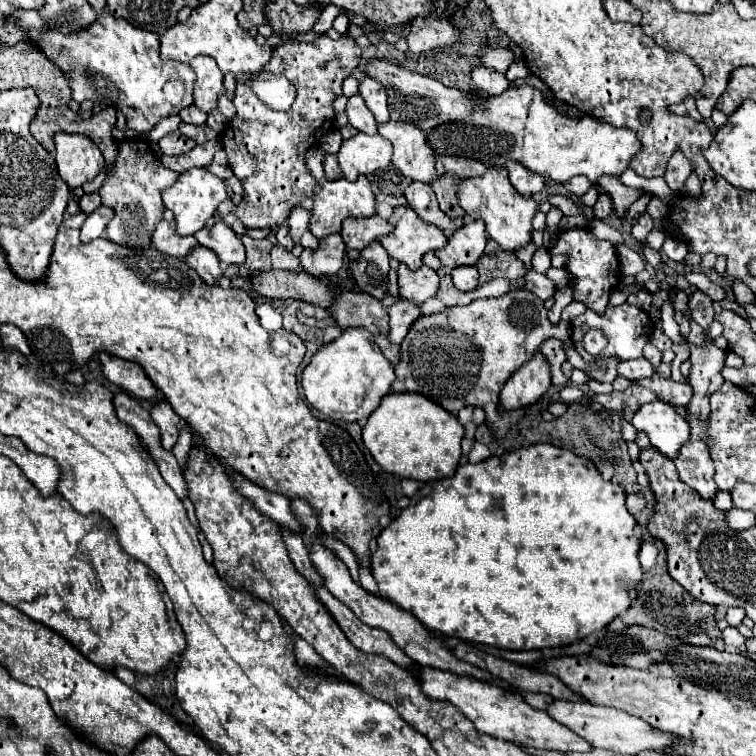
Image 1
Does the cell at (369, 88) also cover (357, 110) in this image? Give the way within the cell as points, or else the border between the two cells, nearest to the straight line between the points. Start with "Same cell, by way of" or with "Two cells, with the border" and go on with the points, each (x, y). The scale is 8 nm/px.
Two cells, with the border (359, 94), (364, 99), (364, 102), (366, 102), (366, 106), (368, 106), (368, 108), (371, 110), (371, 113), (374, 115), (377, 125)

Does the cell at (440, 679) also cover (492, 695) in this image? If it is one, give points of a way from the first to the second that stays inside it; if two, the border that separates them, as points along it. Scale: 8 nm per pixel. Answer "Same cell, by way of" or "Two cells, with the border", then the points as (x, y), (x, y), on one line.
Same cell, by way of (466, 690)

